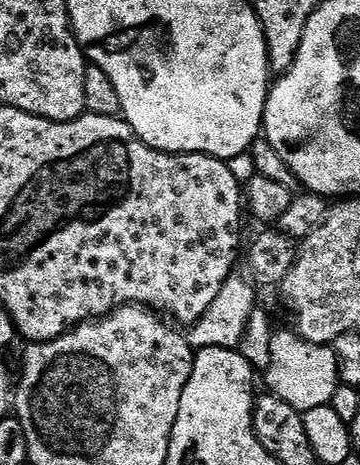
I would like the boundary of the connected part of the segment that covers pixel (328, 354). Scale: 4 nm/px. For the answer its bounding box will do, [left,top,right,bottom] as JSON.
[264,330,340,415]

